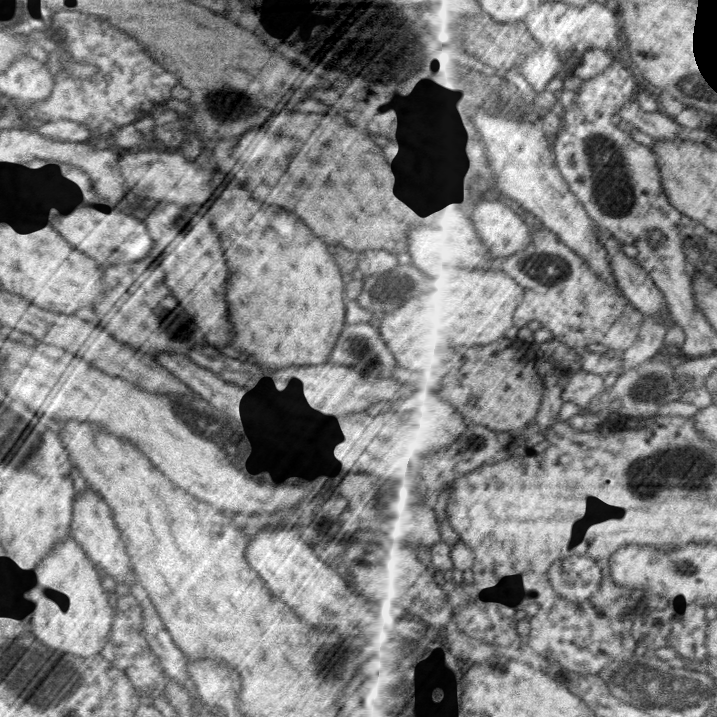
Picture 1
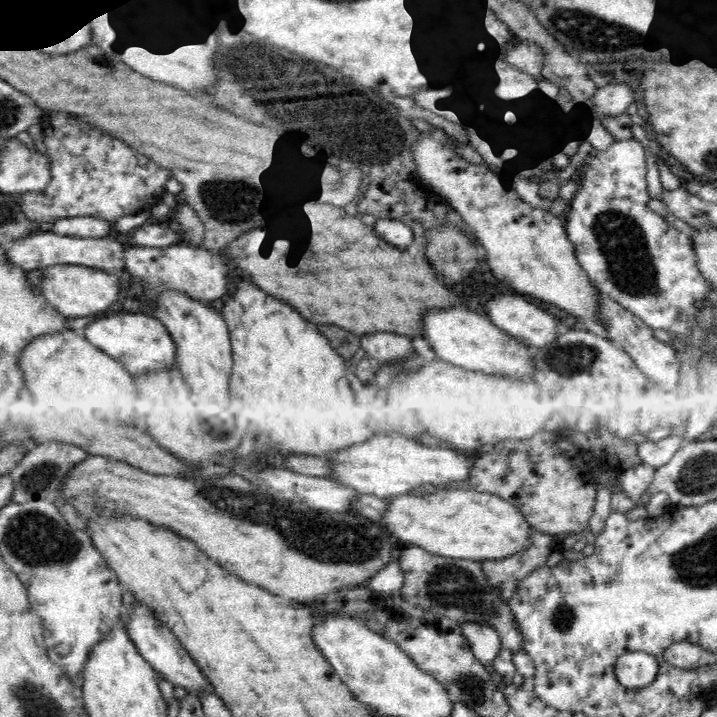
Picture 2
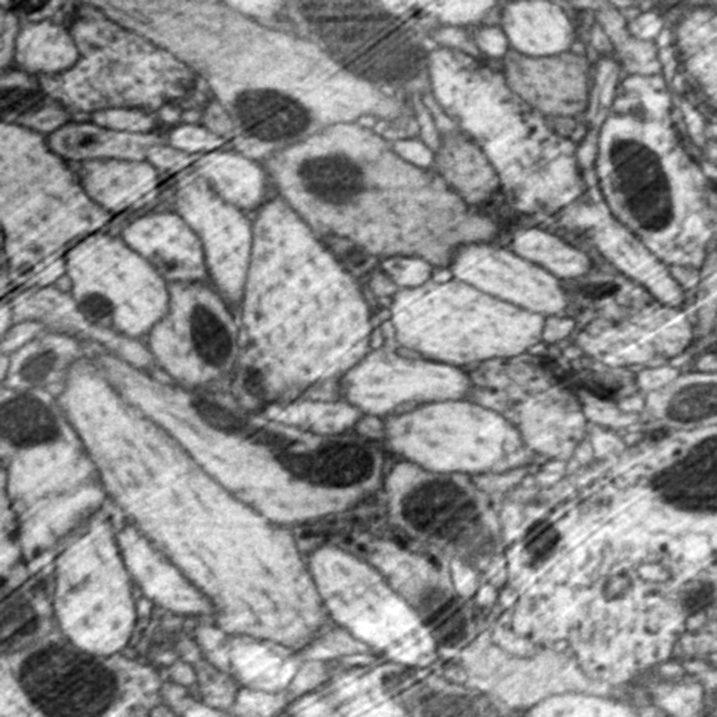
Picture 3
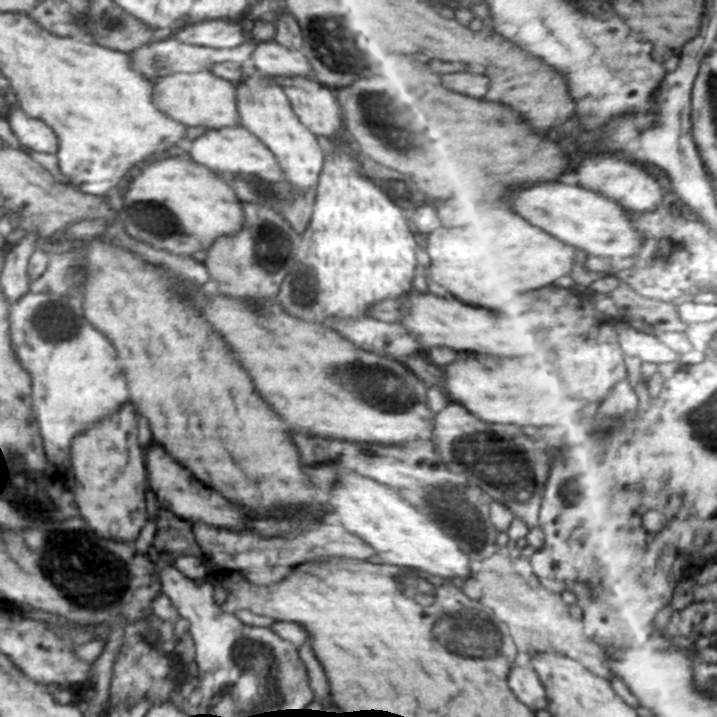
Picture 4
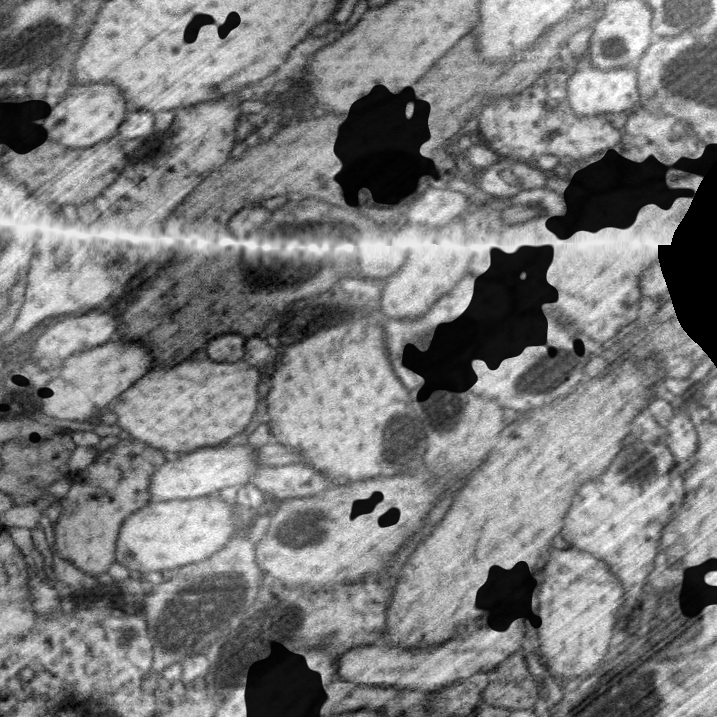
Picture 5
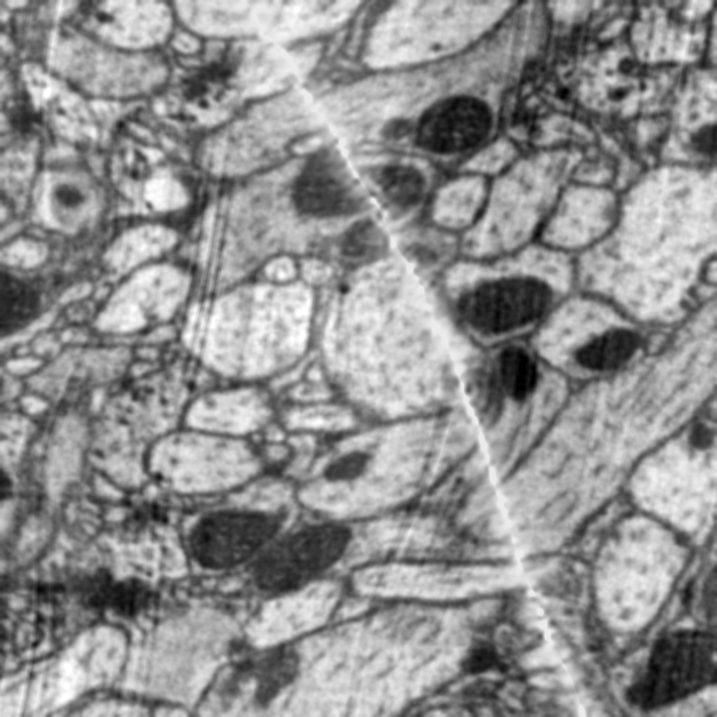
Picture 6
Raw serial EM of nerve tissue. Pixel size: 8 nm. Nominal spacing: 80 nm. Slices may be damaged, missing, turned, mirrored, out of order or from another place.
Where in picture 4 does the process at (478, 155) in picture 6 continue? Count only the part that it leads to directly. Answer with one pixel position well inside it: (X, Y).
(271, 58)

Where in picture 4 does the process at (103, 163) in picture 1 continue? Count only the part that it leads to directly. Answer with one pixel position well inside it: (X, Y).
(159, 58)

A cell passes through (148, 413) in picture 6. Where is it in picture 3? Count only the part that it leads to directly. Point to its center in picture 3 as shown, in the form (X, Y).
(531, 390)

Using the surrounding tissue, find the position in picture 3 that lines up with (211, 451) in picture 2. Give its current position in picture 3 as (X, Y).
(204, 365)

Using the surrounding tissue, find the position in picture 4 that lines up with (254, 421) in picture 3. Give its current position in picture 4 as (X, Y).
(296, 320)

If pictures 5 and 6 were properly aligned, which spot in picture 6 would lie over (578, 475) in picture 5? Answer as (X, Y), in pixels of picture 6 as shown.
(641, 447)

